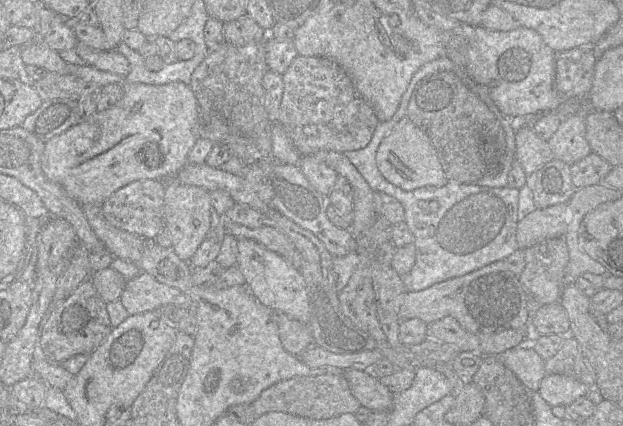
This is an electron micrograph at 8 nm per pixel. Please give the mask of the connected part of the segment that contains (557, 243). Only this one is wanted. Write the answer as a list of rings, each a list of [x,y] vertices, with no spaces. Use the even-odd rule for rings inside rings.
[[[555,238],[525,250],[526,265],[519,276],[526,293],[541,305],[559,302],[569,262],[564,238]]]

